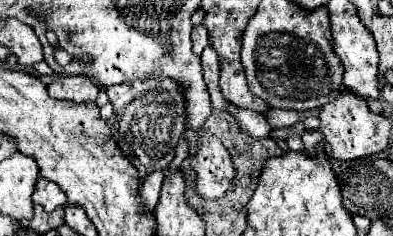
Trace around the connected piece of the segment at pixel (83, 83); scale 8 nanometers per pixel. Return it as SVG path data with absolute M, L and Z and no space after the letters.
M68 75L52 81L48 85L48 91L56 99L70 99L74 103L82 103L82 101L94 101L100 87L86 75Z

